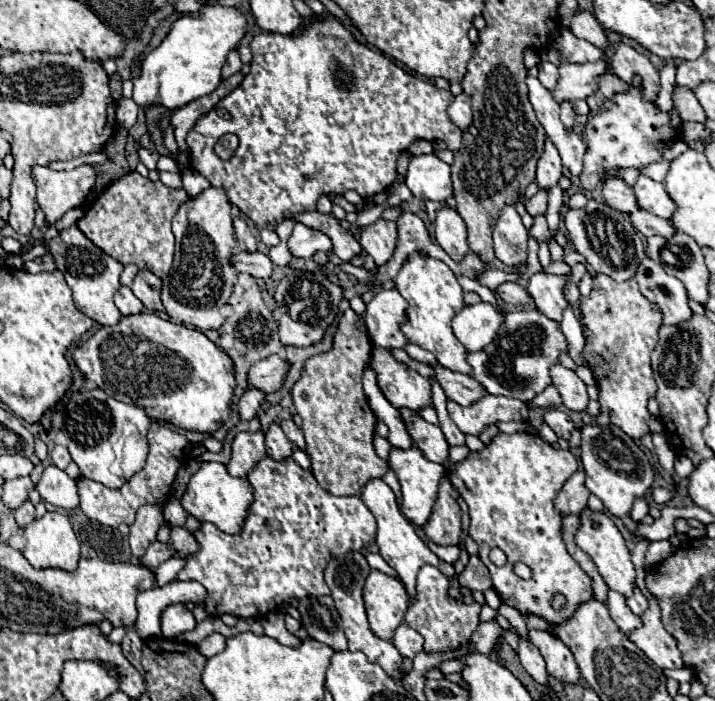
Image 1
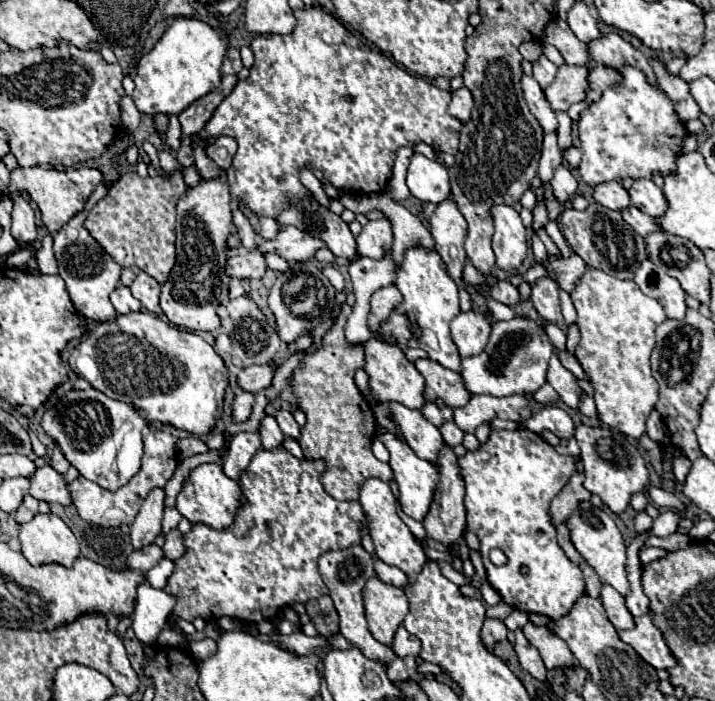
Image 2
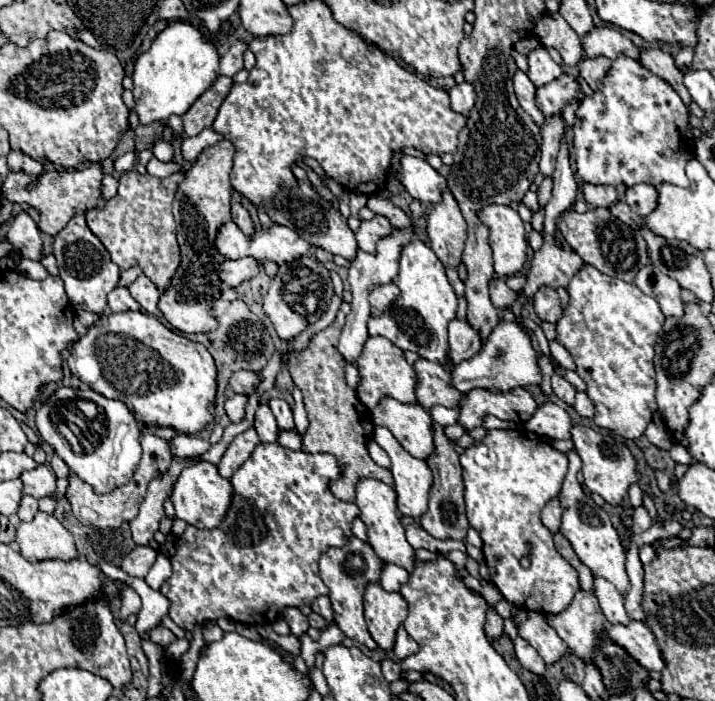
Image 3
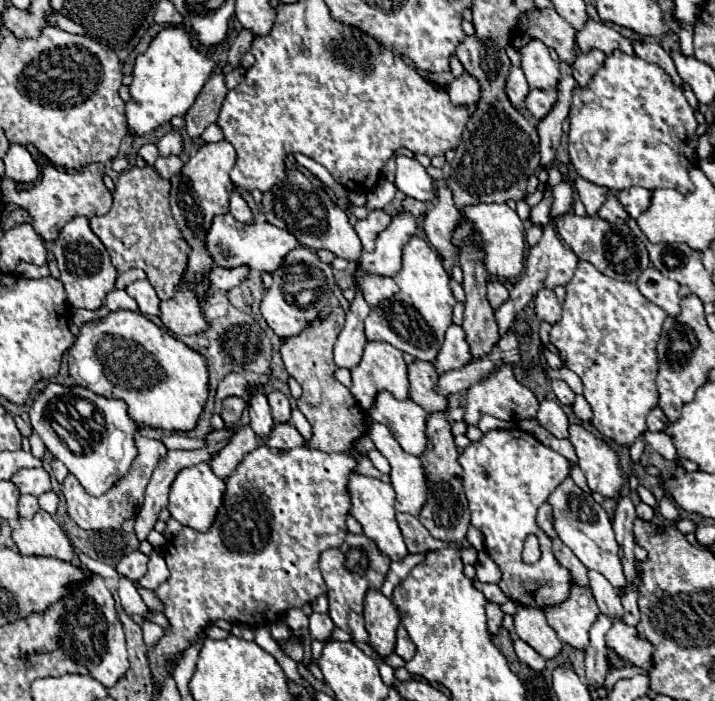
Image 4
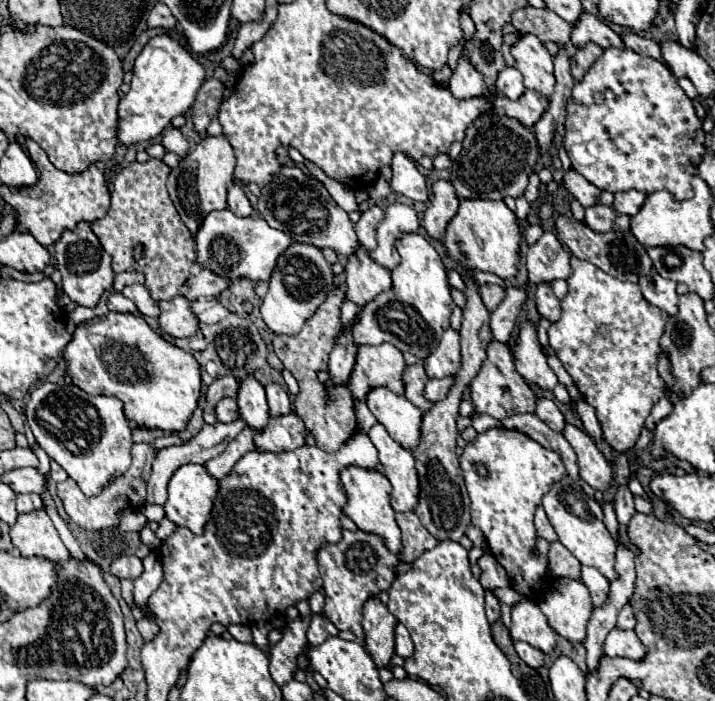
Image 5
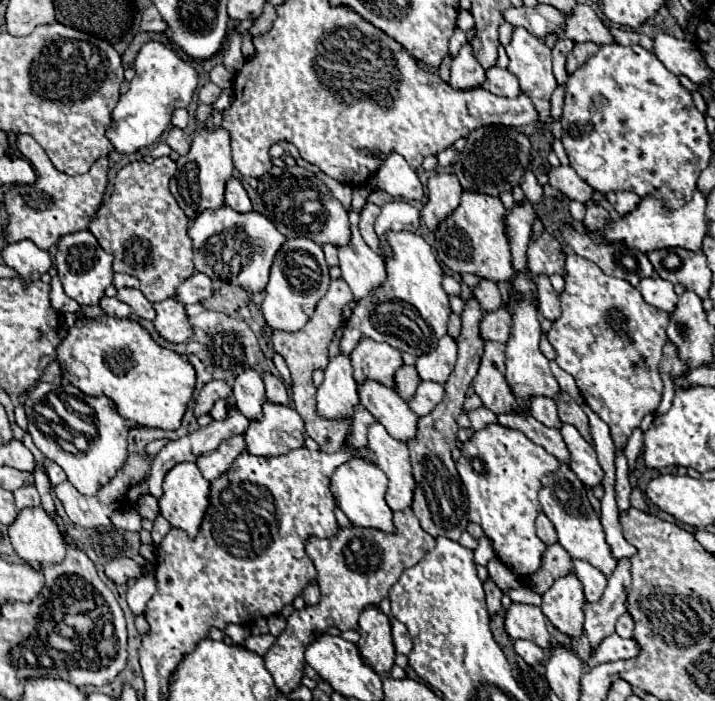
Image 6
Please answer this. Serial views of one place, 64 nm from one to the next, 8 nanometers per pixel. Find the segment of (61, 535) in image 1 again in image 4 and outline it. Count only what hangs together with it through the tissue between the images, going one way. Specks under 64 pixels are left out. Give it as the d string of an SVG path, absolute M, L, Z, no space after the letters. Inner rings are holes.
M44 510L30 520L20 518L20 526L12 532L12 538L24 556L52 556L66 562L74 558L74 548L68 536Z

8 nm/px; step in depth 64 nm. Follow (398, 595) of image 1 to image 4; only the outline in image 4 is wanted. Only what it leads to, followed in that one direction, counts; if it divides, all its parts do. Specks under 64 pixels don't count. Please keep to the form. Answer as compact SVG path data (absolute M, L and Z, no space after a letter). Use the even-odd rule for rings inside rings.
M368 590L364 598L364 620L370 634L370 646L380 656L392 654L396 628L402 622L402 616L392 598L384 596L380 590Z

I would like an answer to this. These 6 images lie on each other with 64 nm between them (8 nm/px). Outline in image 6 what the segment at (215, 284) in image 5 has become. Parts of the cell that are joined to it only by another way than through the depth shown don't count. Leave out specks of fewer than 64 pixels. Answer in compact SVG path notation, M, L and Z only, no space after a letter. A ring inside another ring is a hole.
M194 270L194 274L180 284L174 298L182 300L184 304L198 304L198 302L210 298L212 294L214 294L214 288L212 288L210 276L204 274L204 272Z

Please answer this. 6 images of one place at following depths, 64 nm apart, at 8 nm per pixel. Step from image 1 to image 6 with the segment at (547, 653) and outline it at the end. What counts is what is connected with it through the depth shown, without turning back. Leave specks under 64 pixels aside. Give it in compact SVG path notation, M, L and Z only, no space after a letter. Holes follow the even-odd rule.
M514 602L506 614L506 632L512 640L528 640L542 650L550 648L550 632L546 628L546 616L538 606L524 606Z

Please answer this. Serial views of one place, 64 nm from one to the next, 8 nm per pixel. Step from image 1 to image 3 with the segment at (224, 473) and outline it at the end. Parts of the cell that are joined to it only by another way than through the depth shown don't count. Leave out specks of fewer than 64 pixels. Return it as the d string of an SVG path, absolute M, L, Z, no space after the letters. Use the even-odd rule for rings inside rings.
M198 462L194 466L188 466L178 476L174 490L172 490L176 518L186 520L188 524L192 524L196 528L218 528L230 508L232 494L234 494L234 488L230 484L230 480L220 476L218 466L208 464L208 462Z

